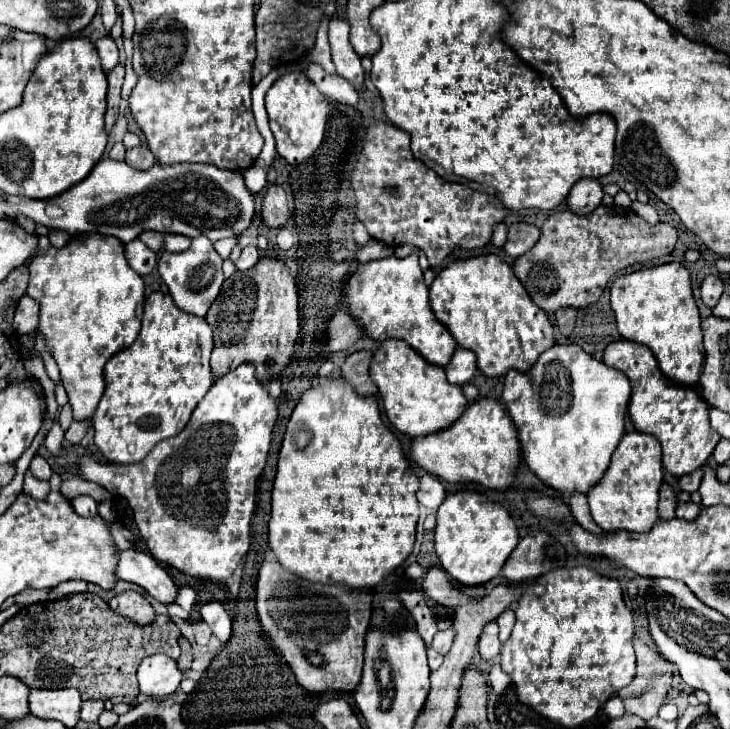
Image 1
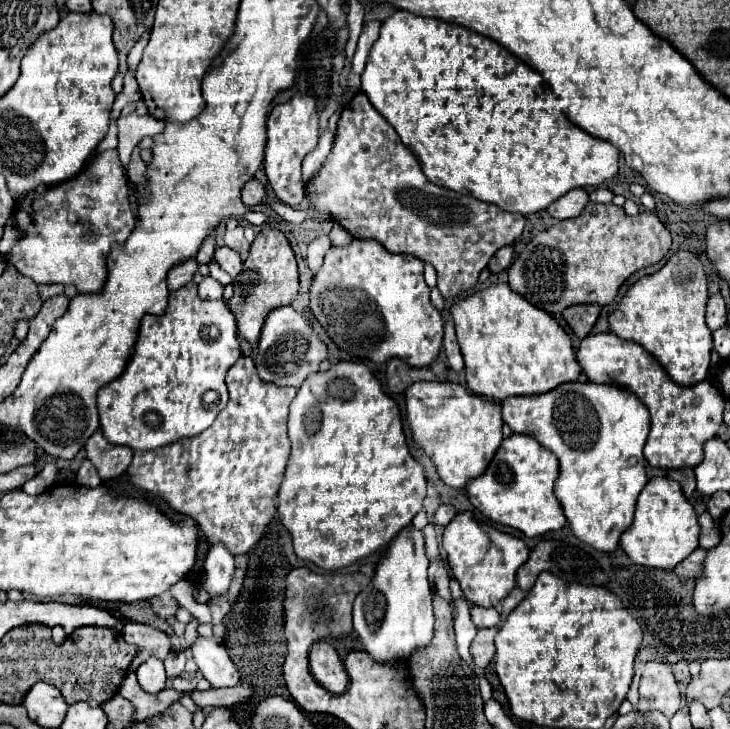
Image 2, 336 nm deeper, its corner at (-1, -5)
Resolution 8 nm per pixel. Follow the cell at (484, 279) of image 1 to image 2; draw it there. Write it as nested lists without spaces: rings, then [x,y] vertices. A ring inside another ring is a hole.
[[[491,284],[457,302],[451,314],[465,358],[467,386],[473,394],[503,402],[509,396],[545,394],[557,384],[577,382],[581,376],[567,332],[547,312],[511,292],[509,284]]]

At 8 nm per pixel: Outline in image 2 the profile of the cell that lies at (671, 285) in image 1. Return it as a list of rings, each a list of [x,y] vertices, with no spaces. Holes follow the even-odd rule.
[[[675,252],[667,264],[657,270],[655,274],[649,274],[641,280],[637,280],[629,292],[623,296],[623,300],[617,304],[617,308],[609,316],[611,332],[621,336],[623,340],[637,342],[643,346],[657,362],[663,366],[663,370],[669,374],[669,378],[679,386],[691,386],[701,380],[705,380],[709,362],[711,362],[711,330],[705,324],[705,306],[707,306],[707,278],[701,260],[691,252]]]

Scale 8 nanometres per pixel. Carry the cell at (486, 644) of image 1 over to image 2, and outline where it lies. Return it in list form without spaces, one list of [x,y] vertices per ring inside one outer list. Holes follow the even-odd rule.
[[[481,628],[473,638],[471,656],[477,668],[485,668],[495,658],[495,644],[493,644],[495,634],[497,634],[497,628]]]

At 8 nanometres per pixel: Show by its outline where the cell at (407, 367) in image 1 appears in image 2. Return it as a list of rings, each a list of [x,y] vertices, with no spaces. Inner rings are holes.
[[[415,382],[405,392],[407,418],[413,440],[435,462],[441,480],[457,490],[467,486],[467,480],[481,476],[491,462],[491,456],[503,442],[501,406],[471,394],[455,382]]]

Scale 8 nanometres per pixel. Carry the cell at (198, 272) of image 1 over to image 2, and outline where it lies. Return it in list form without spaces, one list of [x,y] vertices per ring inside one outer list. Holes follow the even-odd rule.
[[[205,276],[203,282],[199,284],[199,296],[203,300],[221,300],[223,298],[223,286],[213,280],[211,276]]]

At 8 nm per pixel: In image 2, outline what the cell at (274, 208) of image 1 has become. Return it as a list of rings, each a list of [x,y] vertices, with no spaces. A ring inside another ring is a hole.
[[[249,180],[243,188],[241,188],[241,202],[243,204],[247,204],[247,206],[257,206],[257,204],[261,204],[263,200],[265,200],[265,196],[267,196],[267,192],[265,192],[265,188],[263,188],[263,184],[259,182],[259,180]]]

